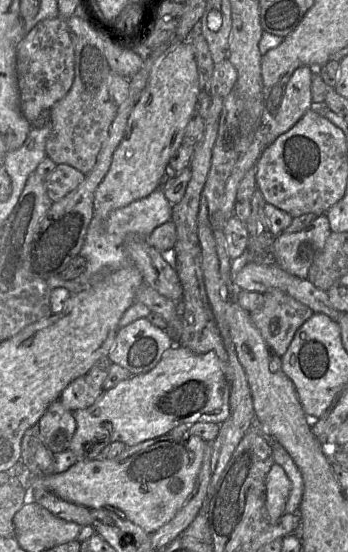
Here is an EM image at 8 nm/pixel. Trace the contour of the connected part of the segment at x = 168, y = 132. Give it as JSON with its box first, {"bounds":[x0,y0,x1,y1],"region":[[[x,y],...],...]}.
{"bounds":[94,42,199,218],"region":[[[188,42],[176,43],[153,64],[146,86],[128,117],[124,136],[113,152],[109,169],[95,190],[94,215],[97,218],[106,218],[113,210],[147,197],[158,188],[170,158],[182,144],[189,118],[196,112],[199,91],[193,48]]]}

